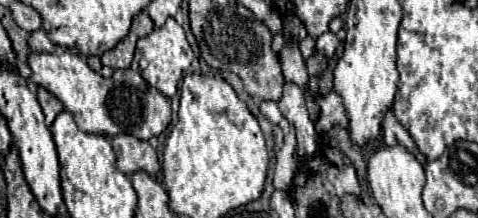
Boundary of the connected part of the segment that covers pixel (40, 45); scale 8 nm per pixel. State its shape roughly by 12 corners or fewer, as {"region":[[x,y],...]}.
{"region":[[44,29],[30,33],[34,51],[50,53],[56,45],[46,37]]}

